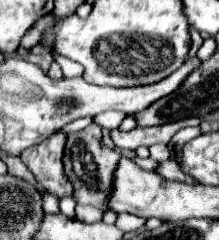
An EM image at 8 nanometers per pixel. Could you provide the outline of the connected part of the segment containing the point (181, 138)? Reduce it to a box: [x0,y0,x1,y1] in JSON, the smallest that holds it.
[169,127,201,163]

